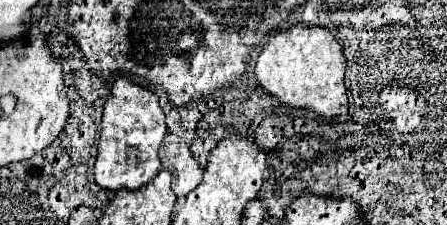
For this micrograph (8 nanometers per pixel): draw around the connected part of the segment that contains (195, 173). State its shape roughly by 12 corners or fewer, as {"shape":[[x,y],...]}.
{"shape":[[171,134],[159,148],[173,174],[173,192],[185,198],[203,170],[183,140]]}

